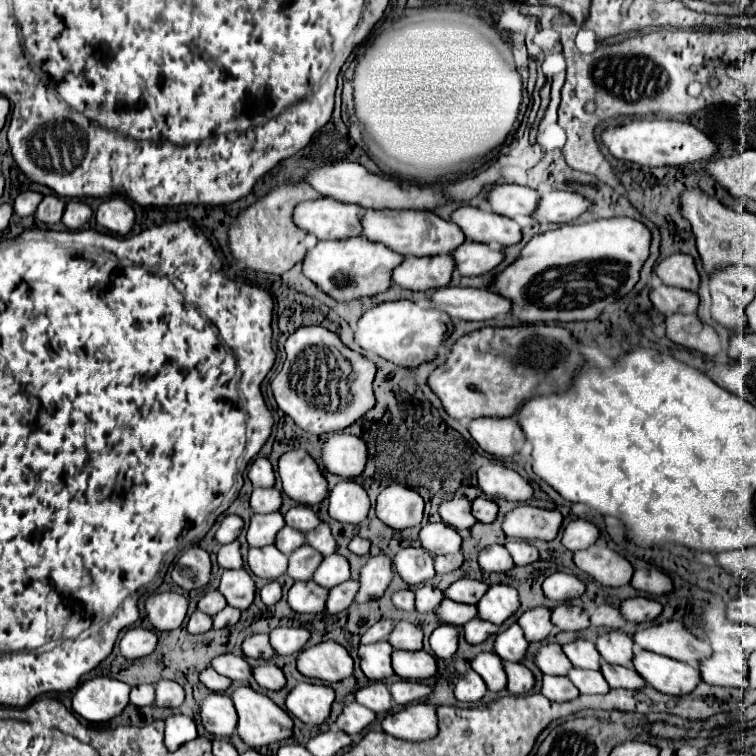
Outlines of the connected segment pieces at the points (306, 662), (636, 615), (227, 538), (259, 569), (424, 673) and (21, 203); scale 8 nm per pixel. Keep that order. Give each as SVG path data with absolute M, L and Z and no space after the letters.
M322 642L300 652L298 670L308 678L334 684L352 676L354 660L344 646L336 642Z
M630 598L622 602L620 612L628 622L652 622L660 616L662 604L658 604L654 598Z
M226 516L216 532L216 540L220 544L230 544L240 536L240 530L244 528L244 520L240 516Z
M264 546L264 548L250 548L248 552L248 566L250 570L266 580L276 580L282 574L286 574L288 566L288 556L276 550L274 546Z
M394 650L392 666L394 666L394 672L406 680L426 680L436 676L438 672L436 658L424 650L418 650L418 652Z
M26 190L26 192L20 192L18 198L14 200L14 212L18 216L30 216L36 212L38 204L42 202L42 194L40 192L32 192L32 190Z

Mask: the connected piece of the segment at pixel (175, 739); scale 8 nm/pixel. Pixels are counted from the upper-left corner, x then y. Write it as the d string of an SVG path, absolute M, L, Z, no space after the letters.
M176 714L166 718L166 748L168 750L178 750L182 744L194 740L196 734L196 724L192 718Z

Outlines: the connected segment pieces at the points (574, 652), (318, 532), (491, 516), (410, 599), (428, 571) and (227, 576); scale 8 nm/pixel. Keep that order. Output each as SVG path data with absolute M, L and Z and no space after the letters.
M578 638L578 640L572 642L572 644L566 644L566 646L564 646L564 654L572 660L572 664L574 664L576 668L600 670L600 666L602 666L602 656L600 656L600 652L596 650L594 642L584 640L584 638Z
M326 522L320 524L320 528L314 528L314 532L306 534L306 540L312 548L316 548L322 556L330 556L336 552L336 540L330 532L330 526Z
M476 498L472 502L472 514L476 516L478 522L484 522L484 524L490 524L498 518L498 504L490 498Z
M400 590L392 596L392 602L400 610L414 610L414 592L412 590Z
M404 548L394 556L394 570L408 586L426 584L436 576L432 554L424 548Z
M242 568L242 570L224 570L222 580L220 580L220 592L228 600L230 606L238 610L250 608L254 602L256 594L256 584L252 576Z

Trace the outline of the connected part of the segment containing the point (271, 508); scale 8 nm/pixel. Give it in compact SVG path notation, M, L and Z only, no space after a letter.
M256 488L250 498L250 506L256 514L270 514L278 512L282 506L282 494L276 488Z

